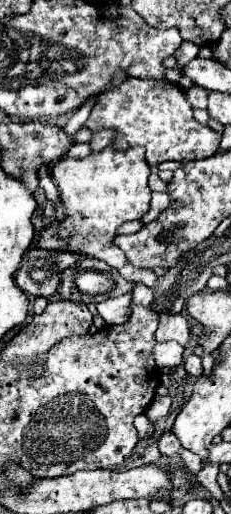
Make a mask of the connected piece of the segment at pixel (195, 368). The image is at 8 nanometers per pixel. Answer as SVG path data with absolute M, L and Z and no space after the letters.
M189 354L189 356L185 356L185 362L183 362L183 366L185 366L187 374L191 374L191 376L201 376L201 374L203 374L201 358L199 358L199 356L195 356L195 354Z

